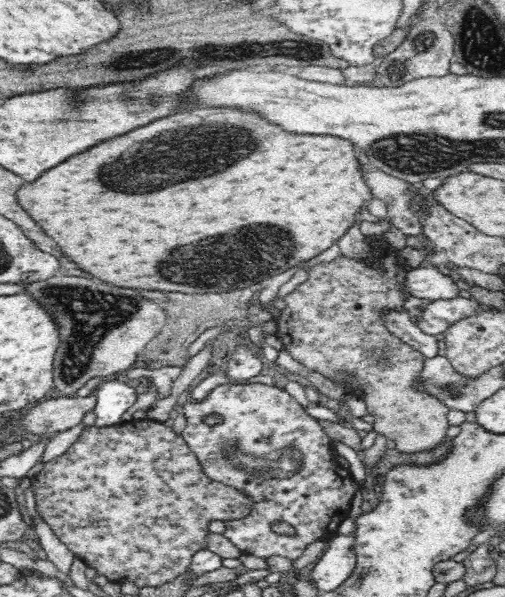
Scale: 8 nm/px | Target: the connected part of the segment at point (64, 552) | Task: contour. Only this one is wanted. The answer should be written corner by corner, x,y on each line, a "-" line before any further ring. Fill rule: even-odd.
36,512
36,516
33,522
35,532
39,537
41,548
47,554
47,559
53,562
60,572
68,574
72,568
72,560
74,560
75,554
63,545
38,512

